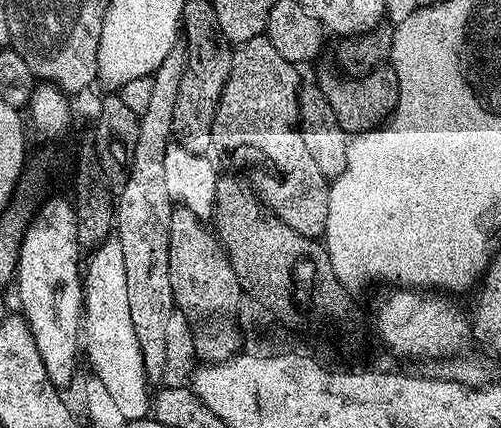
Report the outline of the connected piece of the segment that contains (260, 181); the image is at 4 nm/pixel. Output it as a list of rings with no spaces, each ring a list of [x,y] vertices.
[[[287,61],[284,69],[280,65],[244,65],[244,69],[232,69],[226,79],[226,87],[220,96],[220,102],[212,124],[212,144],[215,152],[224,156],[228,165],[236,169],[245,169],[246,180],[252,186],[253,193],[260,198],[268,212],[274,214],[286,227],[294,227],[298,235],[323,238],[328,214],[329,178],[318,171],[314,159],[300,134],[300,112],[296,94],[302,84],[302,78],[296,74],[297,66]]]

